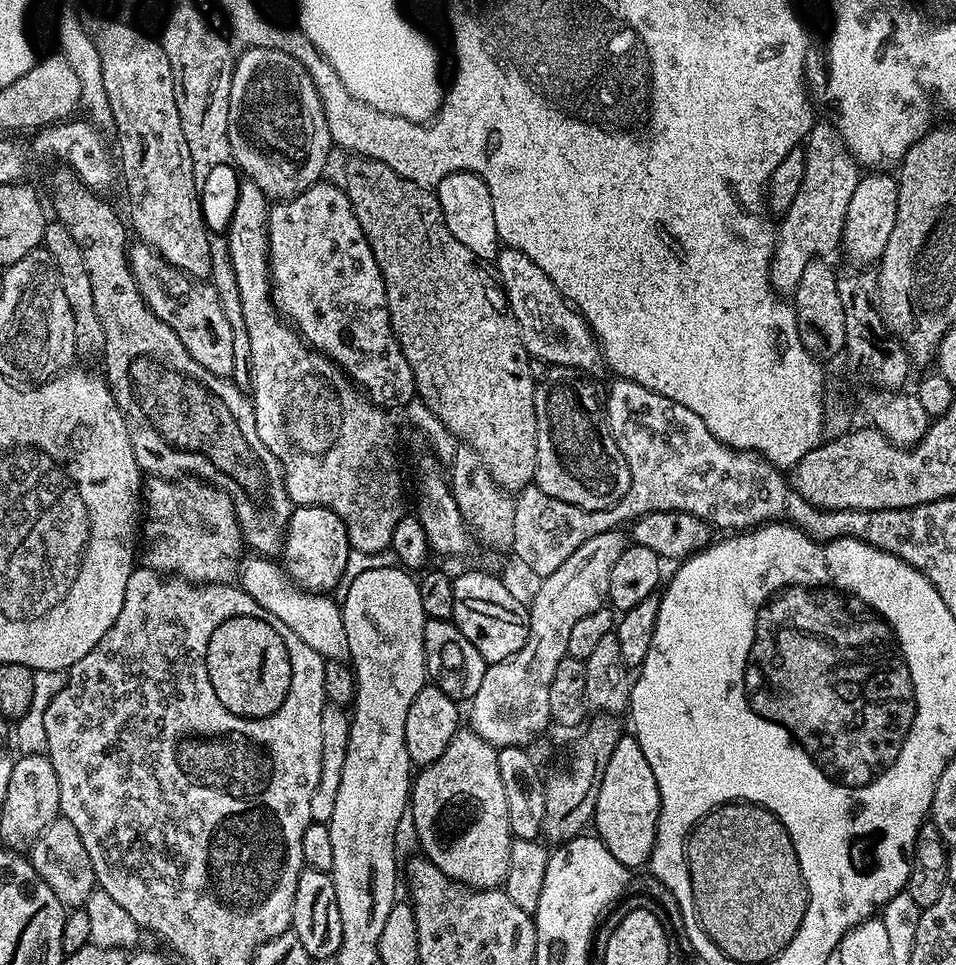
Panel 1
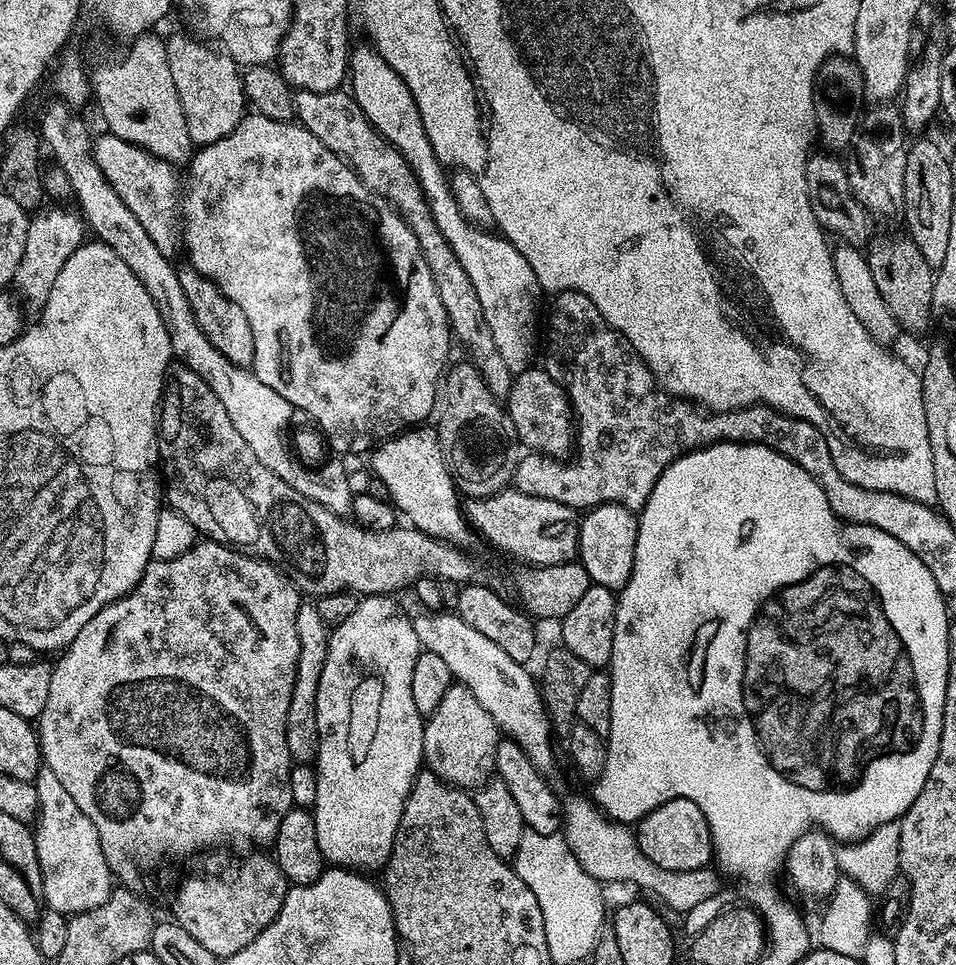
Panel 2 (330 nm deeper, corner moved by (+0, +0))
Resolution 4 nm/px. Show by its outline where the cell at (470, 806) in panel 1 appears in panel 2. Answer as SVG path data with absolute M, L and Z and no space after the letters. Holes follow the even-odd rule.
M454 682L446 690L438 710L427 717L424 725L424 759L427 771L433 772L455 788L475 790L493 779L496 771L494 754L498 750L502 733L494 718L482 708L471 690Z

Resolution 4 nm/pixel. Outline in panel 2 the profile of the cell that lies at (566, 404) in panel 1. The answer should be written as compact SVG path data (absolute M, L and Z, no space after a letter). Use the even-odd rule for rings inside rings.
M529 366L513 379L506 397L506 407L508 417L516 427L516 436L525 449L553 458L565 457L564 454L573 449L576 428L568 393L557 380L550 378L543 367Z

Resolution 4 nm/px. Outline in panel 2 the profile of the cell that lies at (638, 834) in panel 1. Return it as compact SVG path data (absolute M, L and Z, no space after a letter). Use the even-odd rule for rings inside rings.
M686 798L668 800L647 812L635 825L634 833L642 854L662 870L694 871L713 863L712 835L706 818L702 810L698 810L698 806Z

